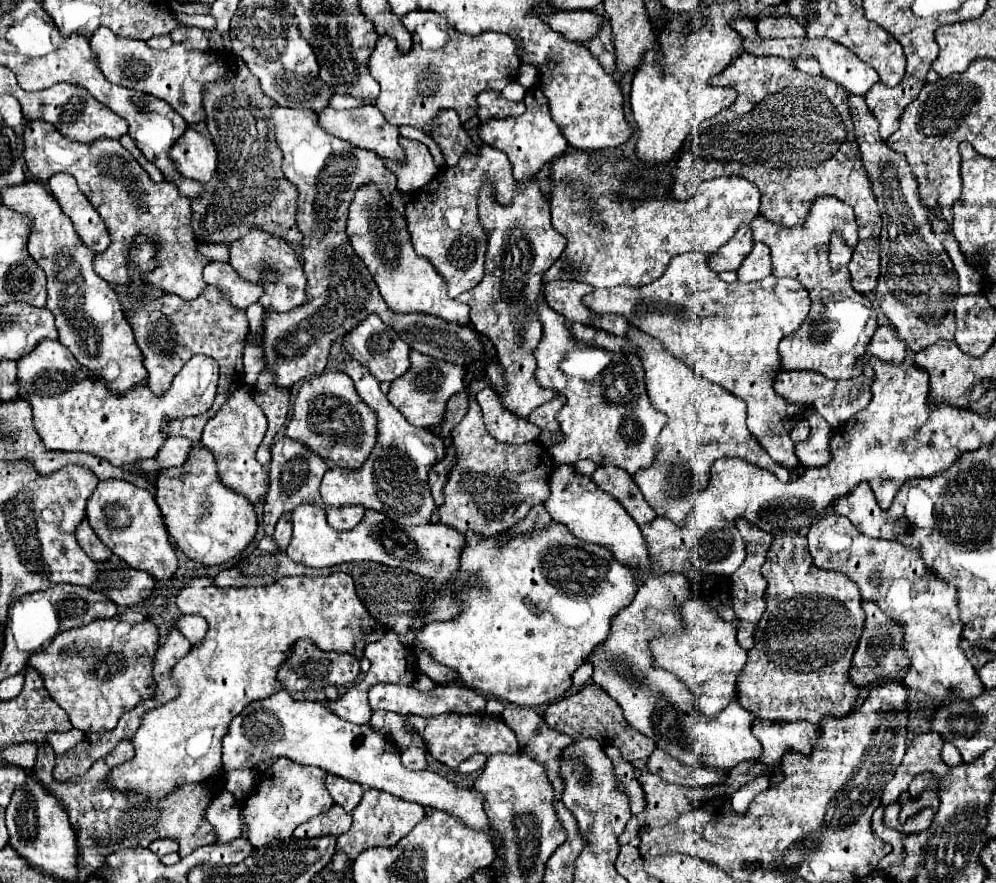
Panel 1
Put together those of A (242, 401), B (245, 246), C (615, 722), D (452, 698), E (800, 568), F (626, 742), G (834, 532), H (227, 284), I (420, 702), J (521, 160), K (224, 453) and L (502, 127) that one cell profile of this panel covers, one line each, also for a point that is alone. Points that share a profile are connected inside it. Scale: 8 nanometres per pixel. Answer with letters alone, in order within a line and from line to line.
A K
B
C F
D I
E
G
H
J L

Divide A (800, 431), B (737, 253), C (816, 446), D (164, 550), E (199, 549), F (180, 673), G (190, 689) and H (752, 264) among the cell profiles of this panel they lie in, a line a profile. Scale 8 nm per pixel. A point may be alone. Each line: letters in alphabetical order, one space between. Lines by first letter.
A
B
C
D
E
F G
H

